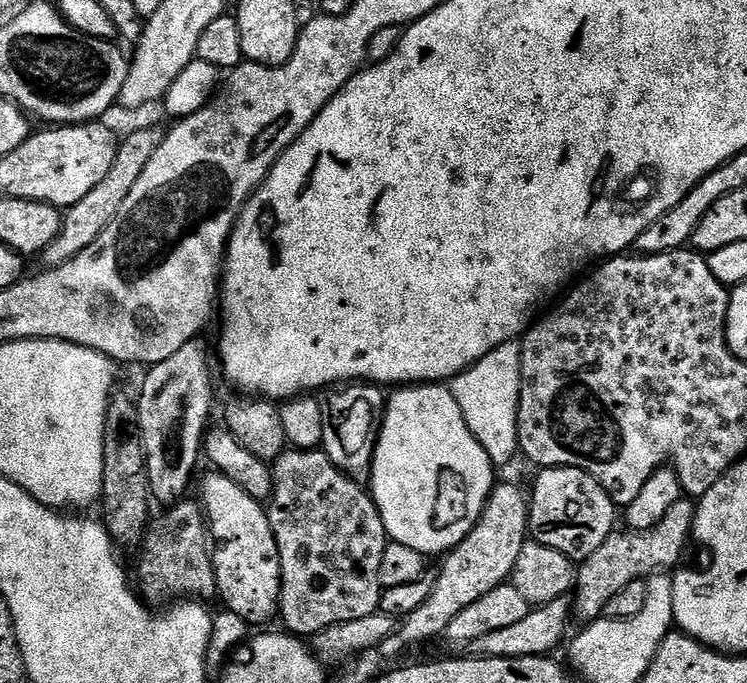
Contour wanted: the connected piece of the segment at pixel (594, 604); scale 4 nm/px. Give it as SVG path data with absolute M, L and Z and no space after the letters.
M682 498L670 506L666 518L658 522L658 526L647 528L641 532L635 530L613 530L586 558L576 573L576 587L574 589L574 612L581 616L584 622L601 619L606 610L606 602L618 594L618 590L625 588L629 582L635 580L647 580L649 576L655 576L661 570L672 570L676 563L684 556L684 547L692 536L692 523L696 517L696 504L691 499Z

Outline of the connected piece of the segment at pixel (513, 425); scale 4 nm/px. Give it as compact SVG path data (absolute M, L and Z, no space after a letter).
M516 340L490 350L486 358L474 362L465 372L453 376L450 381L458 410L462 410L466 426L470 426L470 434L478 438L478 442L486 450L486 454L490 454L493 465L496 466L510 463L520 452L518 402L521 382L522 354Z

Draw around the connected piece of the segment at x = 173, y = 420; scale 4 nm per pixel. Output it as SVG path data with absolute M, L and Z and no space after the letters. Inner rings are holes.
M204 338L186 342L182 350L170 354L166 362L158 362L147 369L144 385L136 400L138 426L146 454L146 474L150 482L152 500L171 506L189 495L196 463L202 460L204 438L209 431L208 415L216 396L216 380L212 377L214 360L208 357Z

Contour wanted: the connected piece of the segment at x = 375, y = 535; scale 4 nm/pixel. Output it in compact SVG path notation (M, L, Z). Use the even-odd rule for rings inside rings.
M289 447L279 456L271 465L272 470L272 499L267 501L266 511L268 521L276 535L278 542L278 554L282 562L282 590L280 591L280 610L279 619L284 619L283 627L291 635L301 638L311 638L317 636L322 630L330 626L338 626L338 622L354 622L354 618L366 618L370 614L377 612L380 606L380 579L378 570L382 567L382 550L390 543L388 531L384 529L384 523L380 517L380 511L376 508L376 502L372 498L372 493L359 480L352 480L345 472L338 470L334 462L322 450L313 450L310 448Z

